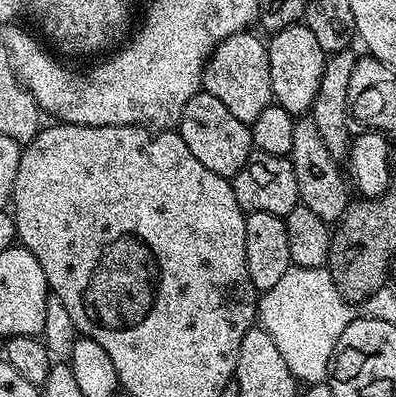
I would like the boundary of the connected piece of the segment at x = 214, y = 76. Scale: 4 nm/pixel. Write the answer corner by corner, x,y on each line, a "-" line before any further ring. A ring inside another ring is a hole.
253,31
236,33
223,39
209,56
209,62
201,76
204,92
215,95
235,119
251,123
259,119
259,115
269,105
274,104
271,91
271,63
269,62
269,46
264,40
253,34

